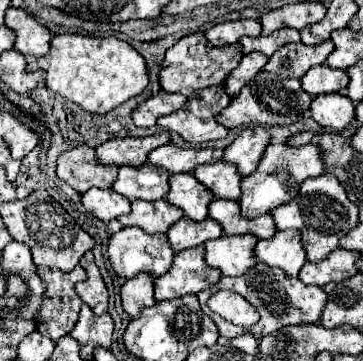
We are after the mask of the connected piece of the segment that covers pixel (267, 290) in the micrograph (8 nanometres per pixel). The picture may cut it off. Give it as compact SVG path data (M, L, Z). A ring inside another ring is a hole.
M257 263L253 269L249 269L245 275L239 277L223 277L217 285L217 291L231 289L241 293L261 315L259 323L253 325L253 335L263 337L277 329L283 329L287 325L305 325L305 323L317 323L325 303L327 293L317 285L305 285L299 277L287 277L281 269L269 267L265 263Z

